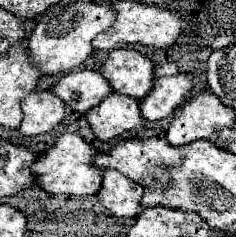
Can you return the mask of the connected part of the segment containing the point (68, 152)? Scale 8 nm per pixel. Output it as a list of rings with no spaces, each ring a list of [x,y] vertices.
[[[64,133],[56,145],[46,151],[38,163],[34,163],[34,175],[38,175],[38,183],[48,193],[66,193],[66,195],[96,195],[100,191],[102,169],[96,167],[92,161],[96,157],[96,149],[86,143],[86,139],[78,133]]]

